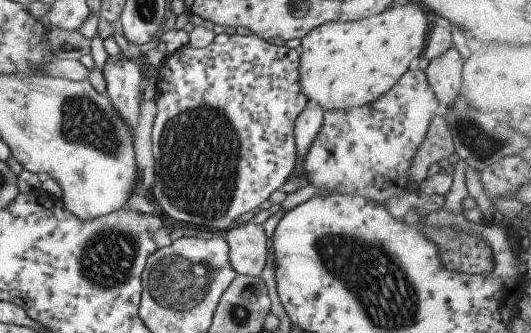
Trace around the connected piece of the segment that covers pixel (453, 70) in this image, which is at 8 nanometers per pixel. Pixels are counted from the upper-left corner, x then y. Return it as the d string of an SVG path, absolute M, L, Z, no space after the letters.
M452 47L431 59L424 69L427 83L434 91L441 108L451 107L463 90L462 71L465 59Z

